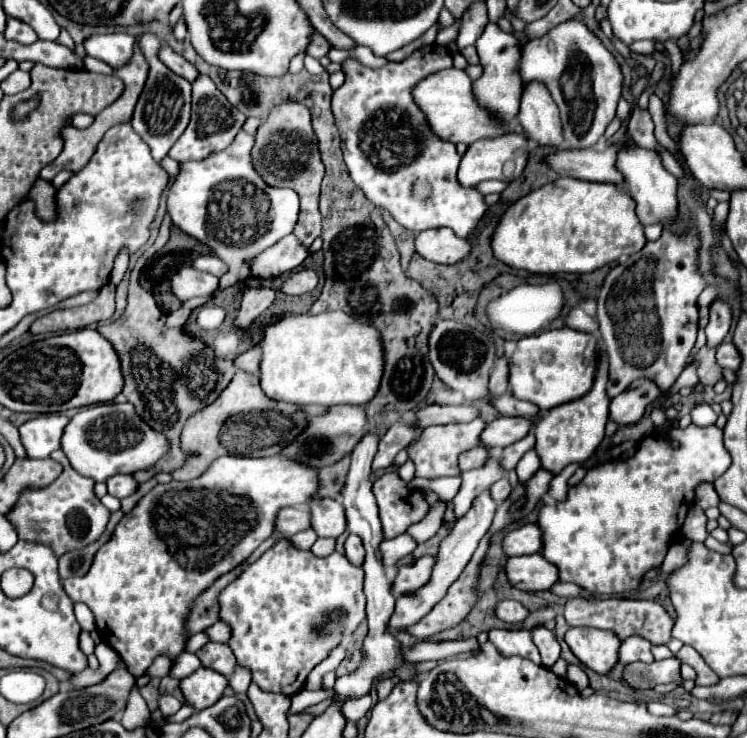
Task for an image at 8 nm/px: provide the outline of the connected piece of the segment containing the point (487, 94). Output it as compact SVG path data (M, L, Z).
M487 22L483 34L477 38L477 52L481 54L483 76L473 81L473 91L479 104L489 106L495 116L509 124L515 118L515 110L519 110L519 90L523 88L519 76L519 60L521 60L521 42L517 36L503 32L495 22Z

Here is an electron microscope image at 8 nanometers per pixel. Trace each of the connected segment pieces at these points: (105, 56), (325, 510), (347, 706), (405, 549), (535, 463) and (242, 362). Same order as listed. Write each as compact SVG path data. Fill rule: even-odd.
M111 32L111 34L91 34L85 38L83 46L87 56L99 58L107 62L111 68L123 66L127 58L131 58L135 38L127 32Z
M313 498L311 500L311 524L317 536L339 538L347 530L343 504L331 498Z
M369 694L358 699L351 699L345 702L342 712L348 720L357 721L365 717L368 711L372 709L372 703ZM350 701L352 702L350 703Z
M399 534L397 538L383 540L381 542L381 554L383 554L385 566L393 566L397 560L409 556L415 548L417 548L417 544L409 534Z
M529 450L529 452L519 460L519 464L517 464L517 478L519 478L519 482L521 482L521 484L527 484L527 482L535 476L537 470L539 470L539 458L537 458L535 450Z
M255 346L247 350L245 354L235 358L235 364L239 370L247 370L249 374L259 374L259 362L261 362L261 348Z

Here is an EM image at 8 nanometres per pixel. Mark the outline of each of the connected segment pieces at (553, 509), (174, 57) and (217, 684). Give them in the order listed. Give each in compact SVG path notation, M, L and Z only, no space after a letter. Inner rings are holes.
M687 426L671 428L663 436L649 434L639 444L633 456L623 460L611 460L587 470L583 482L569 488L565 502L545 504L539 510L539 528L543 530L541 554L559 568L561 582L573 582L593 594L623 594L637 590L643 576L649 570L657 570L663 558L679 534L689 506L695 500L695 488L703 482L715 482L731 466L731 456L723 446L723 432L717 426ZM671 442L681 442L681 448L673 448Z
M163 44L163 46L159 48L159 60L161 60L169 70L173 70L175 74L187 78L189 82L193 82L193 80L199 76L199 72L195 70L195 66L193 66L191 62L187 62L181 54L177 54L169 44Z
M201 666L197 672L183 678L179 682L179 688L183 692L185 704L199 712L213 706L223 696L227 688L227 680L221 674L215 674L213 670Z

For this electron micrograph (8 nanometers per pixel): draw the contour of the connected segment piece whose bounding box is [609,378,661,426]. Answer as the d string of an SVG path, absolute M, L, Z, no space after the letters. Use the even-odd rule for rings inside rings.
M639 378L627 386L627 390L611 400L609 408L609 418L623 424L633 424L637 422L643 414L647 404L651 404L655 398L661 396L659 386L653 380Z

